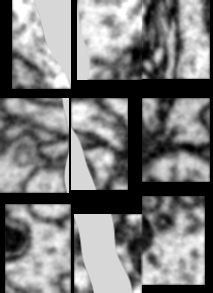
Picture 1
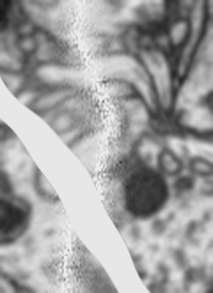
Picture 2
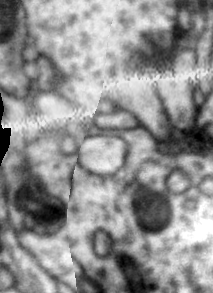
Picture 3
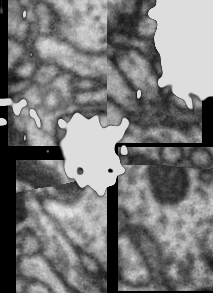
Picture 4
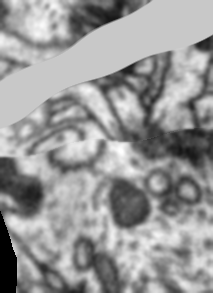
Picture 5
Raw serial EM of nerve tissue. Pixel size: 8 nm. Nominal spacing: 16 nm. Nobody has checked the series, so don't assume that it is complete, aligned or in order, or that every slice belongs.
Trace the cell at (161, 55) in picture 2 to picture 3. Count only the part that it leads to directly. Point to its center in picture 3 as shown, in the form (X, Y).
(177, 91)

